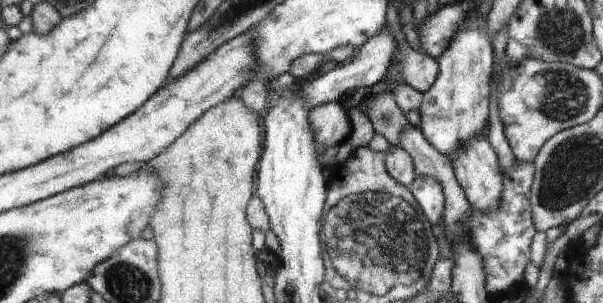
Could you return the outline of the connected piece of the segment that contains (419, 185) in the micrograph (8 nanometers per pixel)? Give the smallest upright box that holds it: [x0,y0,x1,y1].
[408,176,445,225]

